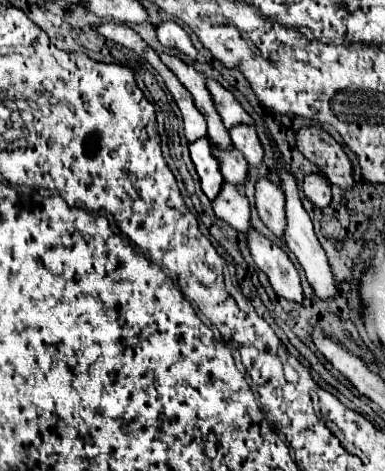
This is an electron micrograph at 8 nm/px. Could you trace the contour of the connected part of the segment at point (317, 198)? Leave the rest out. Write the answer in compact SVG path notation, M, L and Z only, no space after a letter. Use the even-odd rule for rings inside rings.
M310 173L304 177L304 183L302 183L302 191L304 195L316 205L316 207L328 207L330 205L330 183L318 175L318 173Z

